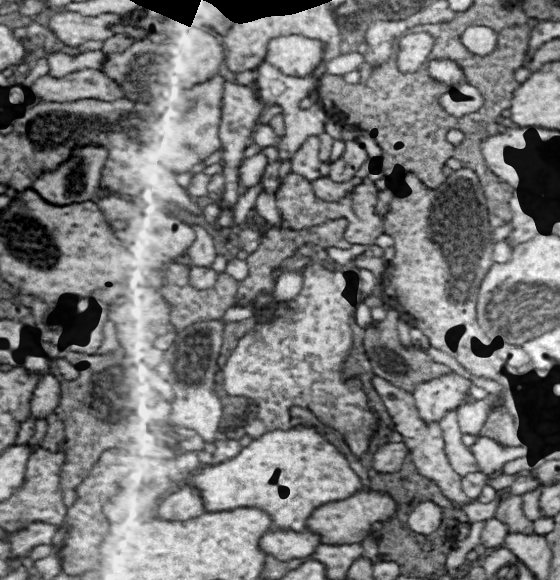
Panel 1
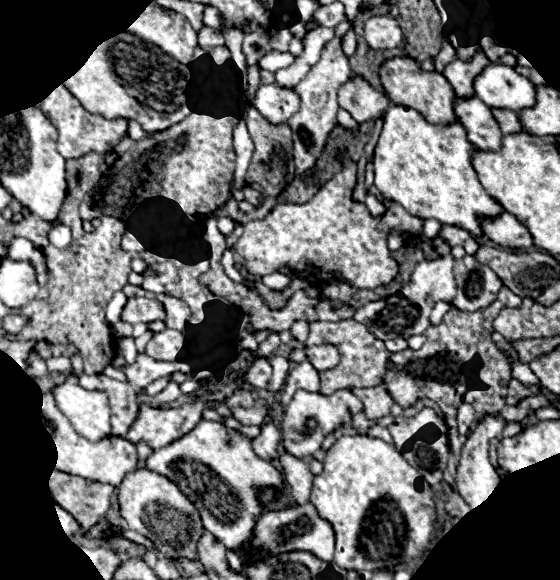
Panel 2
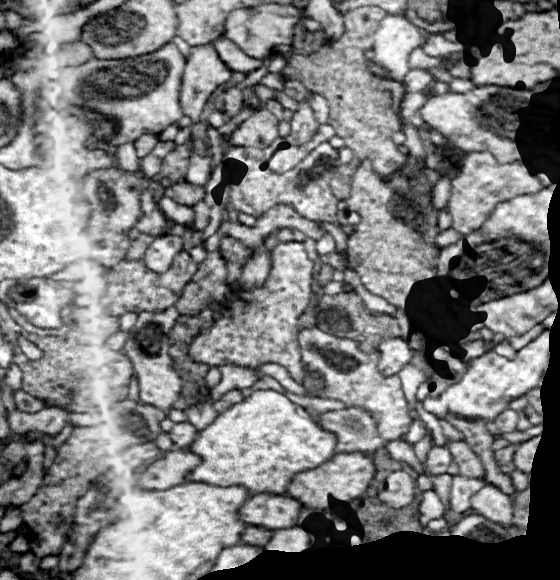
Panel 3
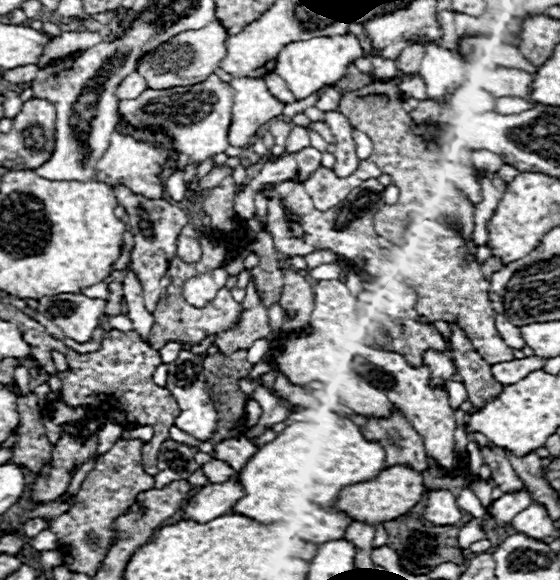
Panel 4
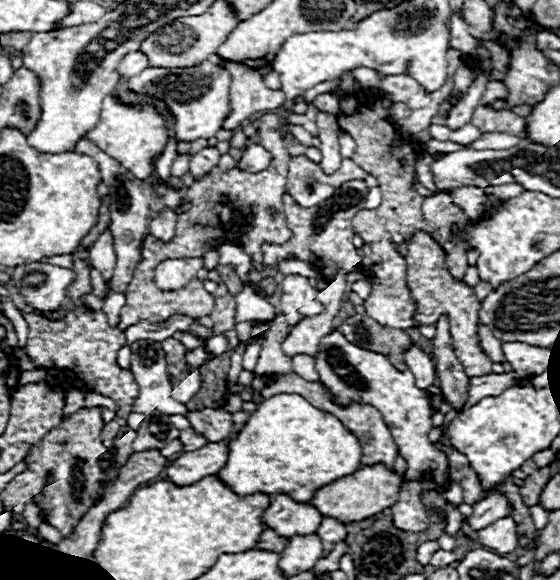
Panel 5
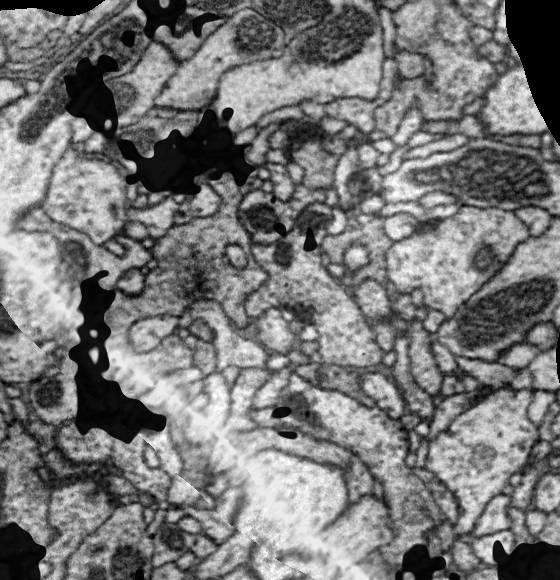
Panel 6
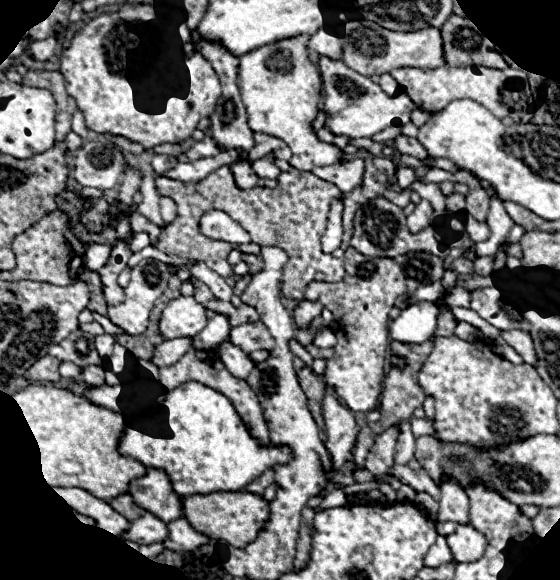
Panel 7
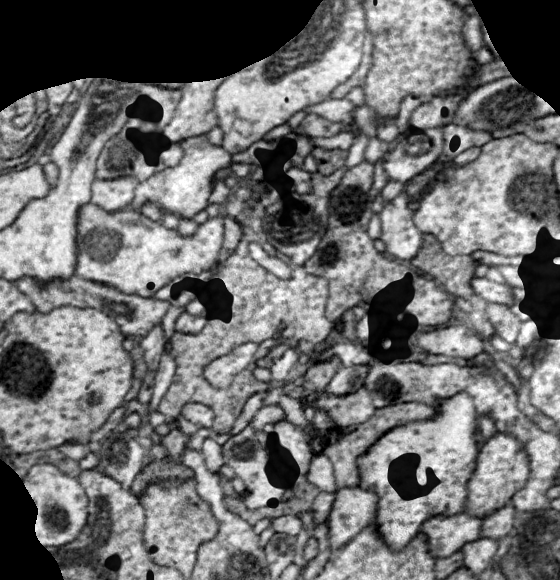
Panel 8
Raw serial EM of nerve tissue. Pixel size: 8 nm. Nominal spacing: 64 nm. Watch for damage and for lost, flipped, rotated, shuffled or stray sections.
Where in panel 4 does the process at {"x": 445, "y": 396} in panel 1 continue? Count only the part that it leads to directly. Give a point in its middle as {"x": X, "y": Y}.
{"x": 443, "y": 368}

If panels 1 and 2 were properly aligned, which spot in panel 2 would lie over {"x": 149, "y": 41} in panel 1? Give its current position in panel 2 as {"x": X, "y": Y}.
{"x": 152, "y": 550}

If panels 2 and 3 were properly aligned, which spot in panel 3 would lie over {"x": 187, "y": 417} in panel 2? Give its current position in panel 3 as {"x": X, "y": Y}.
{"x": 190, "y": 108}

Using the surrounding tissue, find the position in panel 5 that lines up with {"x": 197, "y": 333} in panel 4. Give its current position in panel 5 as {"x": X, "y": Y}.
{"x": 165, "y": 317}

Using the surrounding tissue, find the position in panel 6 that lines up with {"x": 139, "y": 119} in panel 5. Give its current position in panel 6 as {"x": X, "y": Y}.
{"x": 90, "y": 187}

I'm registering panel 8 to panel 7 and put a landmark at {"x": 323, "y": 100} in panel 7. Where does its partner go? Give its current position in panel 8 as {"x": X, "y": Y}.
{"x": 158, "y": 223}

